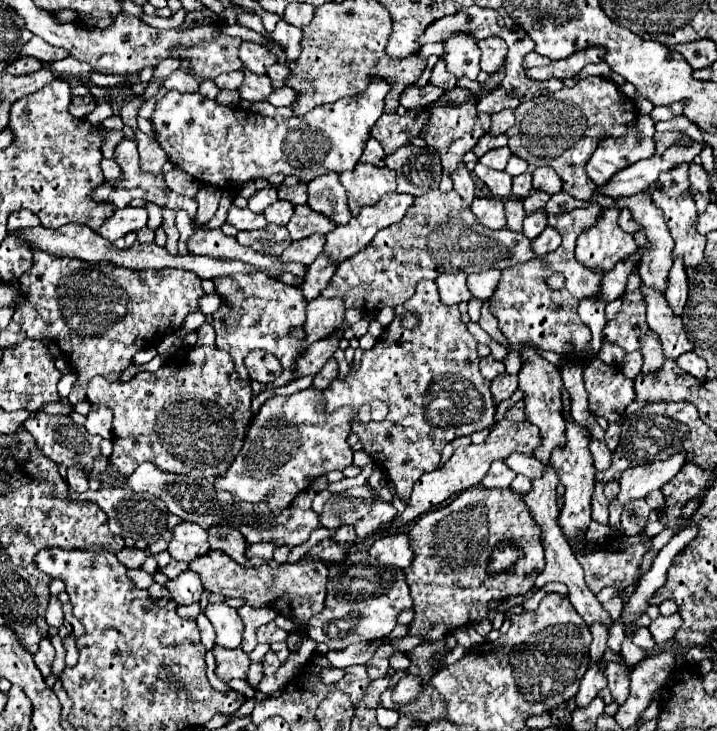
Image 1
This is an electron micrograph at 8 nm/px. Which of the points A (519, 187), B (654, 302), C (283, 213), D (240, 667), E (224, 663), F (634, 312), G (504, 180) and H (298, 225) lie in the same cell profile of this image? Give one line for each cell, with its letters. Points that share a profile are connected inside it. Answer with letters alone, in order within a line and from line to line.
A
B
C
D E
F
G
H

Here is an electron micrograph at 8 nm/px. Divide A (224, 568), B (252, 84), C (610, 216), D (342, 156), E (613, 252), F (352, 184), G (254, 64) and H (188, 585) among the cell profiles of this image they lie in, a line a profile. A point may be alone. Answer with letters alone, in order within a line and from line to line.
A
B
C E
D
F
G
H

